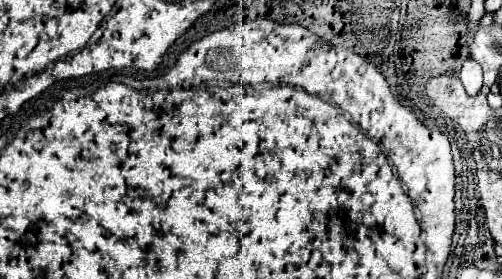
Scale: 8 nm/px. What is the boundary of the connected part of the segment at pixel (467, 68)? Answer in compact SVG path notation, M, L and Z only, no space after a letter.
M466 60L460 70L460 80L470 96L476 96L482 88L482 70L474 60Z

